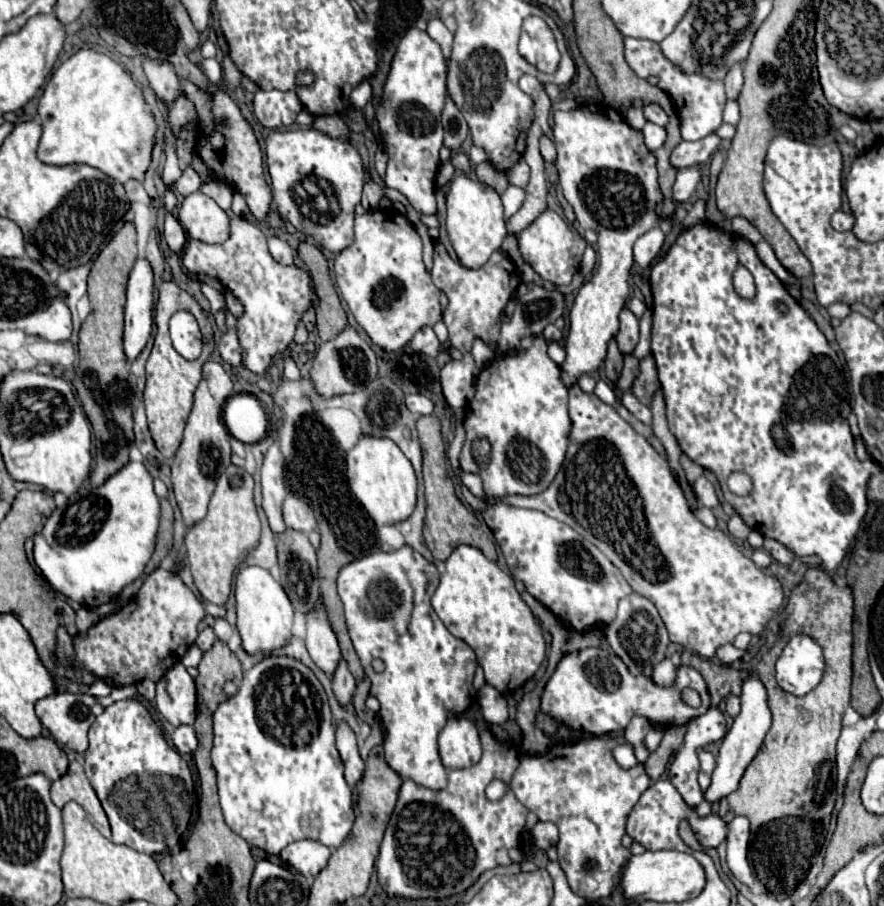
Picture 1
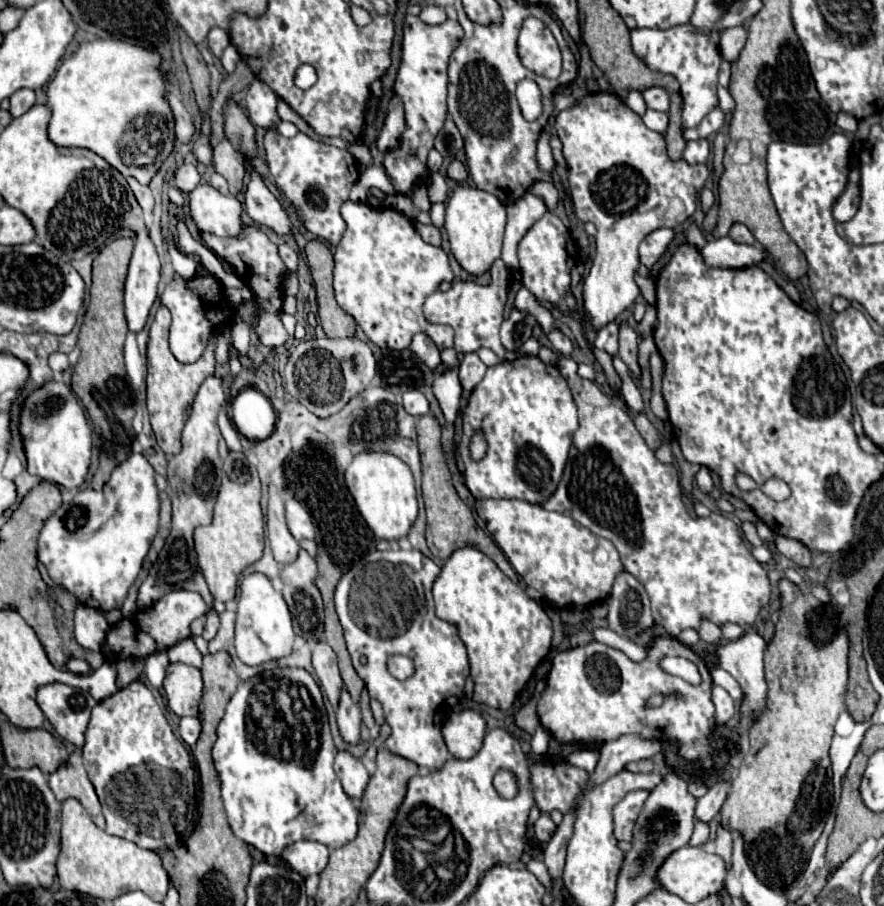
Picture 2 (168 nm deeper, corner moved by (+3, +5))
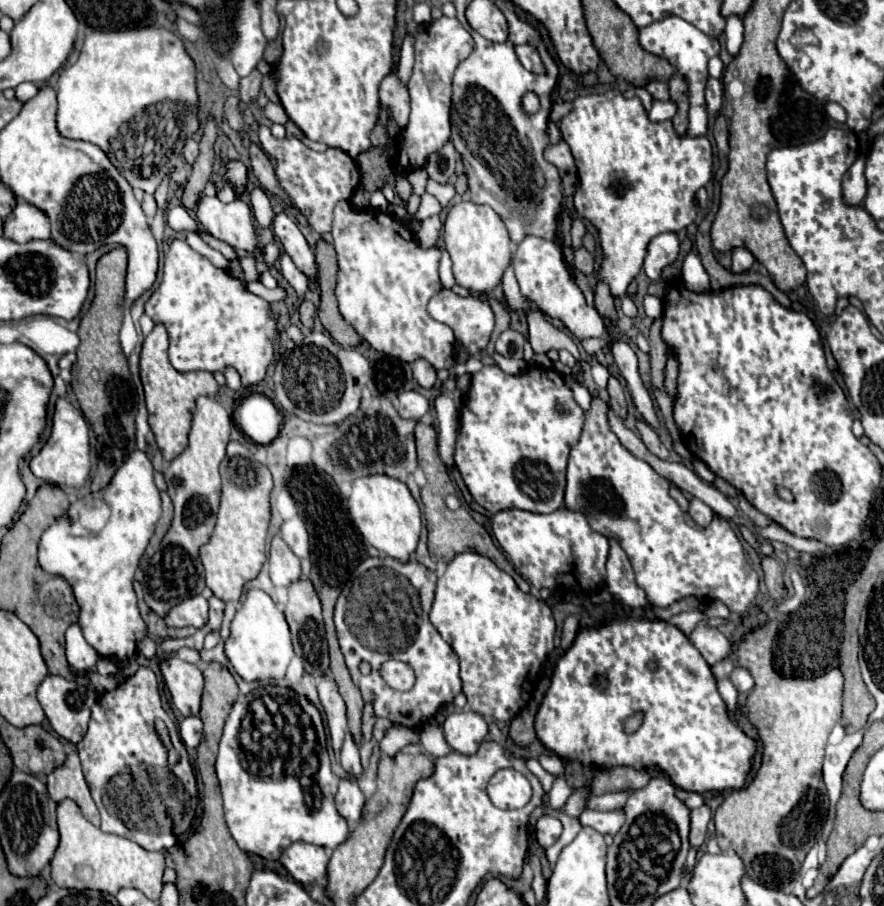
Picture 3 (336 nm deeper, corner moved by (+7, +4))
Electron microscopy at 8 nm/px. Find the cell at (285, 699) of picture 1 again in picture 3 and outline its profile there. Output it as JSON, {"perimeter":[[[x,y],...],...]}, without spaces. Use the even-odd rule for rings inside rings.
{"perimeter":[[[264,684],[250,694],[238,696],[224,724],[216,774],[224,798],[228,830],[244,852],[254,852],[264,860],[278,860],[282,850],[292,842],[310,842],[334,850],[350,834],[348,822],[336,810],[334,796],[340,778],[330,770],[322,716],[306,696],[300,696],[290,688]]]}

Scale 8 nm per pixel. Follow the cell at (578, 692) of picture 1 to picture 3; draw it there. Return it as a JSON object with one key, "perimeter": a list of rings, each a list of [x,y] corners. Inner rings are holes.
{"perimeter":[[[622,618],[622,620],[614,620],[614,622],[608,622],[600,628],[582,628],[572,644],[572,648],[558,660],[556,668],[554,668],[554,674],[552,674],[552,680],[550,680],[550,688],[538,708],[538,714],[536,714],[536,734],[540,738],[540,742],[550,748],[552,752],[556,752],[558,756],[562,758],[570,758],[570,760],[580,760],[584,764],[594,764],[594,766],[602,766],[602,768],[612,768],[612,766],[618,766],[618,764],[626,764],[626,766],[634,766],[638,770],[642,768],[648,768],[648,766],[656,766],[660,770],[664,770],[670,780],[682,788],[682,790],[690,790],[690,792],[710,792],[710,790],[726,790],[726,788],[742,788],[744,786],[744,780],[746,780],[746,774],[750,772],[750,766],[752,766],[752,756],[756,752],[756,742],[752,738],[748,738],[728,716],[726,712],[726,706],[716,690],[716,680],[710,672],[710,666],[704,664],[704,658],[700,656],[700,652],[694,648],[694,644],[672,624],[668,622],[662,622],[662,620],[634,620],[634,618]],[[650,660],[656,660],[658,662],[658,670],[656,672],[650,672],[648,670],[648,662]],[[638,710],[648,710],[646,714],[646,720],[644,724],[638,728],[638,732],[634,734],[624,734],[624,720],[628,716],[632,716],[634,712]]]}

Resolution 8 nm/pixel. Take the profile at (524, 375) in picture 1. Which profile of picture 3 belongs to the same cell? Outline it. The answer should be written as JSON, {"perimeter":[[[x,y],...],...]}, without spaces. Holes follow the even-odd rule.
{"perimeter":[[[484,366],[480,372],[476,372],[472,376],[472,384],[470,384],[470,392],[468,392],[468,400],[466,406],[462,410],[462,430],[458,436],[458,444],[454,450],[454,462],[464,478],[466,488],[470,490],[472,498],[486,508],[488,512],[500,512],[504,508],[520,508],[520,510],[528,510],[528,512],[538,512],[538,514],[548,514],[554,512],[562,506],[564,500],[564,486],[566,486],[566,460],[570,454],[570,448],[578,442],[580,432],[582,432],[582,424],[584,424],[584,410],[574,402],[572,392],[566,388],[564,378],[554,370],[554,368],[542,368],[542,366],[530,366],[526,372],[522,374],[506,374],[502,372],[498,366]]]}

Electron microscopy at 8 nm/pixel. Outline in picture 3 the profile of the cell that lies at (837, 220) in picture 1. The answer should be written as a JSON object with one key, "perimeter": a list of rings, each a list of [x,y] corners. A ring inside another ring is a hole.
{"perimeter":[[[858,158],[842,178],[842,194],[848,206],[860,206],[866,196],[866,178],[864,178],[864,158]]]}

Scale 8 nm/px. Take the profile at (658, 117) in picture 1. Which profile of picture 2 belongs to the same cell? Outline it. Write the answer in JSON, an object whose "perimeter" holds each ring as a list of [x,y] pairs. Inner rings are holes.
{"perimeter":[[[650,87],[644,91],[644,99],[648,109],[656,109],[656,111],[668,111],[670,105],[670,95],[664,87]]]}

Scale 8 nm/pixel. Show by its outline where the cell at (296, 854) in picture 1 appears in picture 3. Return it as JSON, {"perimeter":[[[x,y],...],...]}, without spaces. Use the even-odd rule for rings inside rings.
{"perimeter":[[[294,842],[280,856],[280,862],[290,872],[290,876],[300,884],[314,884],[326,874],[328,854],[322,846]]]}

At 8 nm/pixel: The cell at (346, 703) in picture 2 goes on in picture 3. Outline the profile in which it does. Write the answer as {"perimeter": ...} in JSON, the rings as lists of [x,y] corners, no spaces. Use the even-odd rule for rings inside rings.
{"perimeter":[[[346,732],[346,736],[344,736],[344,744],[342,744],[342,748],[340,748],[338,760],[340,760],[342,768],[344,768],[348,774],[352,774],[354,778],[360,776],[362,764],[360,764],[360,756],[358,756],[358,746],[356,746],[356,742],[354,742],[354,738],[352,738],[350,732]]]}

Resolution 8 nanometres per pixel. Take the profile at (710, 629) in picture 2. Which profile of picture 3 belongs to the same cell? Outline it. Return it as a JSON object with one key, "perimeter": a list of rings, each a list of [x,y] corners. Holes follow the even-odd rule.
{"perimeter":[[[702,610],[680,612],[680,614],[676,614],[676,616],[670,618],[670,622],[672,622],[676,628],[680,628],[686,636],[690,636],[692,630],[694,630],[702,620],[704,620],[704,612],[702,612]]]}

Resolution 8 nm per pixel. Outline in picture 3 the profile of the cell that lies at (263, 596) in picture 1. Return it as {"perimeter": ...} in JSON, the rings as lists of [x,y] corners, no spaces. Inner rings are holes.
{"perimeter":[[[250,588],[246,592],[246,600],[242,602],[230,626],[230,638],[226,640],[226,656],[234,670],[248,682],[280,680],[286,674],[286,668],[294,656],[288,622],[264,590]]]}

